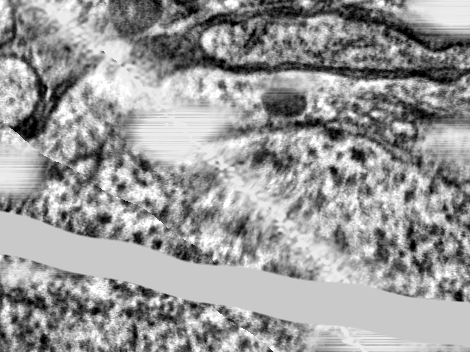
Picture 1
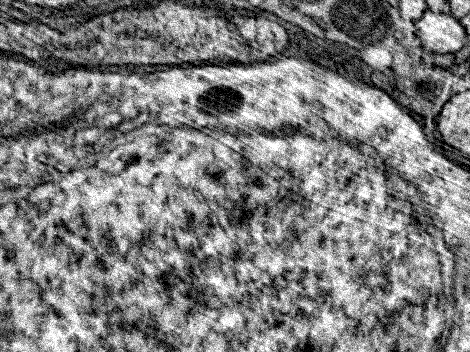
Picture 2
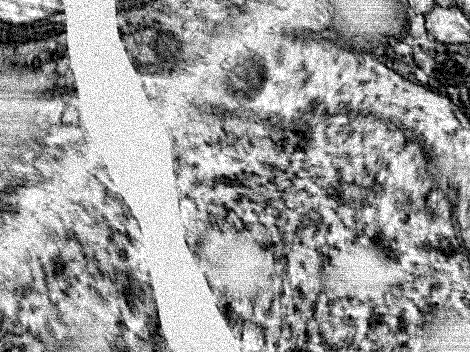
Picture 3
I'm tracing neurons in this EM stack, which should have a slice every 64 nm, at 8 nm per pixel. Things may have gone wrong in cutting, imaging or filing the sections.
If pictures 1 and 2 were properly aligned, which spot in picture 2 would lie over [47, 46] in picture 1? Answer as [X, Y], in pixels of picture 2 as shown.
[436, 82]

